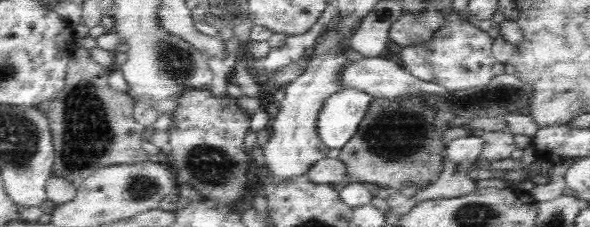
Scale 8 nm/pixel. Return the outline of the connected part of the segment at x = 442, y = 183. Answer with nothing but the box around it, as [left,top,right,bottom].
[411,163,476,205]

